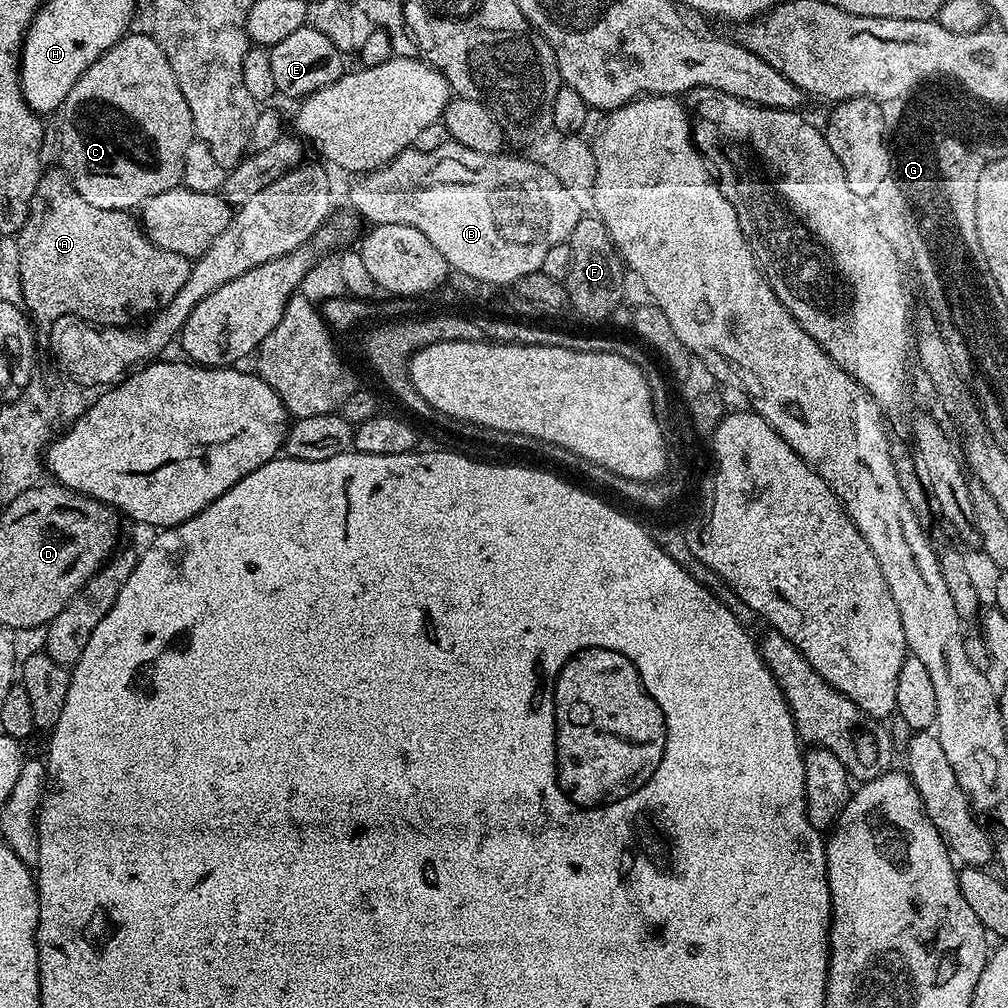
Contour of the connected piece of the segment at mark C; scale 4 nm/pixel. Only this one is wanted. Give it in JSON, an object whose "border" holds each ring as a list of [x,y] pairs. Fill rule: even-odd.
{"border":[[[135,32],[125,34],[84,71],[82,78],[74,82],[74,90],[66,94],[58,112],[63,171],[67,172],[78,194],[82,194],[86,202],[102,206],[102,210],[132,210],[154,198],[154,194],[181,187],[182,158],[194,138],[190,106],[186,106],[182,90],[178,90],[178,78],[174,78],[174,70],[170,70],[162,46],[158,46],[151,34],[143,36]]]}

